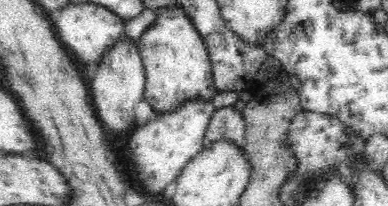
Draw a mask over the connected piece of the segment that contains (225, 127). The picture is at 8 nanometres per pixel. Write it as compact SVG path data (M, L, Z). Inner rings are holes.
M234 106L222 107L212 115L205 134L205 146L219 139L230 139L244 147L245 133L246 123L242 112L235 110Z

